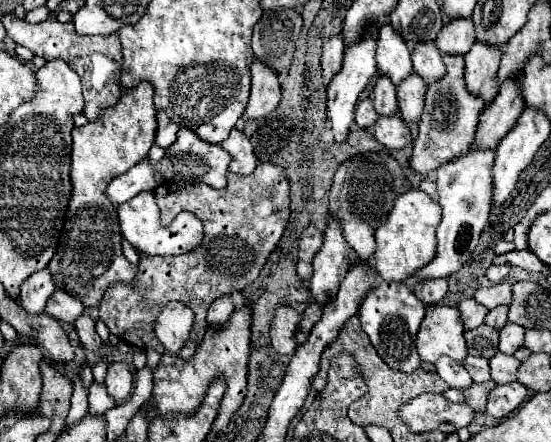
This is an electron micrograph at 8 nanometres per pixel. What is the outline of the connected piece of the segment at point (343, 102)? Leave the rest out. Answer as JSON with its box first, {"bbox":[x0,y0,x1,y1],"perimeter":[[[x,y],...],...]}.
{"bbox":[327,35,377,145],"perimeter":[[[371,35],[371,37],[365,37],[361,43],[353,45],[353,47],[347,47],[345,57],[343,57],[341,73],[337,73],[337,77],[327,85],[327,117],[331,121],[335,143],[339,143],[339,145],[345,143],[347,137],[349,137],[349,129],[355,121],[355,105],[359,101],[359,95],[365,91],[371,77],[377,73],[377,67],[375,67],[375,39],[377,39],[377,35]]]}

